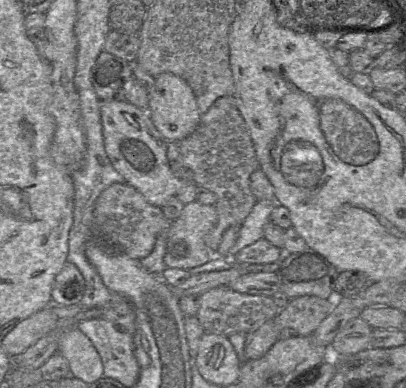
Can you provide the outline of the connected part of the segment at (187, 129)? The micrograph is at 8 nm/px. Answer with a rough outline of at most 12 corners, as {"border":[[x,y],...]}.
{"border":[[168,72],[155,78],[147,111],[168,142],[201,117],[192,88]]}

